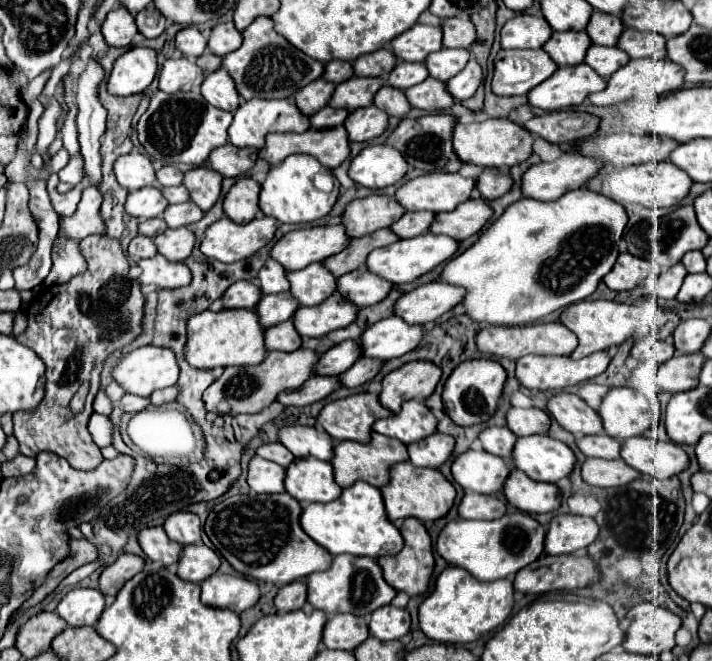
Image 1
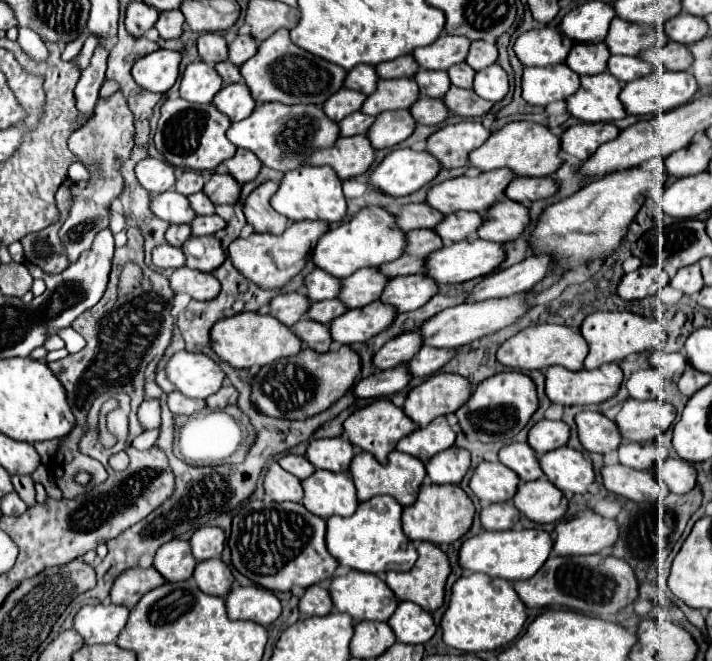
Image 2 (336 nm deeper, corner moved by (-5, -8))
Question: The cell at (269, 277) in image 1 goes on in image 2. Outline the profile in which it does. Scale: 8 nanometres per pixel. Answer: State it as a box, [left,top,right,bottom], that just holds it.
[304,268,340,300]

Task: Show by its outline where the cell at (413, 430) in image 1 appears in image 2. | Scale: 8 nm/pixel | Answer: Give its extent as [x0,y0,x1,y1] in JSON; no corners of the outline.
[396,416,456,464]

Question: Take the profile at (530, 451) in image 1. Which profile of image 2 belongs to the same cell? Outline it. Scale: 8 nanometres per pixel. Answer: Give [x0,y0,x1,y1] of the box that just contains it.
[538,446,594,496]

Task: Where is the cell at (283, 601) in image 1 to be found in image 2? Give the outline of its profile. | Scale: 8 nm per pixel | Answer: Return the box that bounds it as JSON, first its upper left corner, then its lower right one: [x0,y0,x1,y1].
[300,586,332,616]

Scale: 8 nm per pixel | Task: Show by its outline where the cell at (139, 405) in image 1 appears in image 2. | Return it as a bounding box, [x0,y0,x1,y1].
[166,392,206,414]

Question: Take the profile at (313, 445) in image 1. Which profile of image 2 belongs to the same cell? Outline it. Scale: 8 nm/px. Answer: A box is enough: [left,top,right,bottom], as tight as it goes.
[306,438,354,472]

